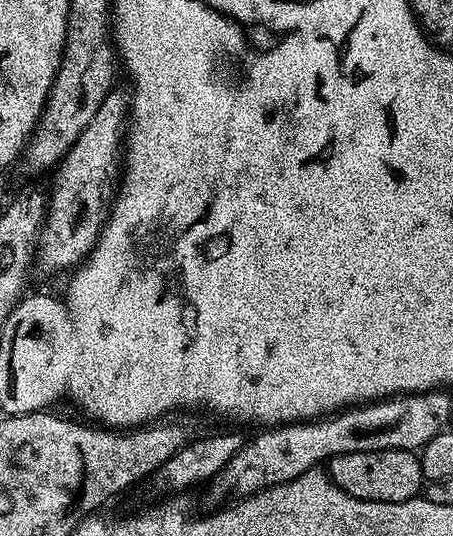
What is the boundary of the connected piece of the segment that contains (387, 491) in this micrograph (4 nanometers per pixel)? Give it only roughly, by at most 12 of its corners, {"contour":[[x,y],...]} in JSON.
{"contour":[[412,450],[335,456],[327,473],[347,496],[406,502],[422,493]]}

